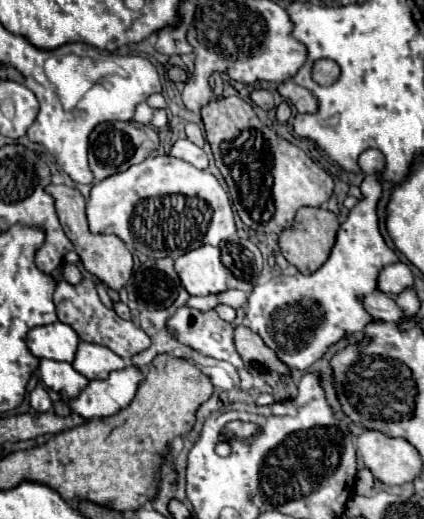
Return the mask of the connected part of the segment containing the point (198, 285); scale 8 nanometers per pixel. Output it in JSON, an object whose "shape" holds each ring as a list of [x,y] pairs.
{"shape":[[[199,246],[179,256],[175,260],[175,270],[191,296],[207,296],[227,288],[251,292],[255,286],[255,278],[235,278],[221,262],[221,248],[215,246]]]}

